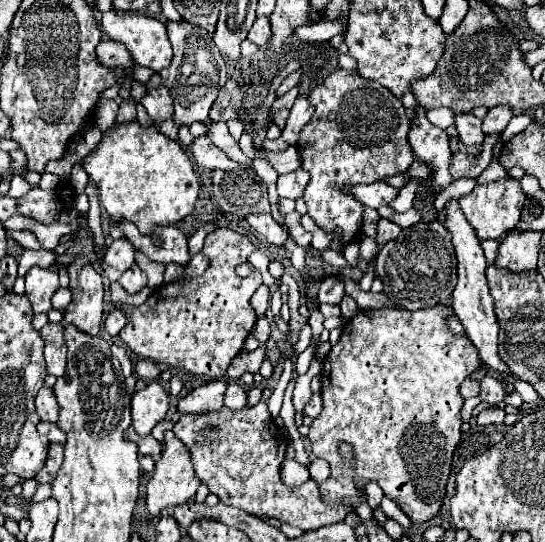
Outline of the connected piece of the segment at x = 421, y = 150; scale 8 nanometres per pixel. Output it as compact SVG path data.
M414 108L414 114L410 118L410 132L408 132L408 144L412 146L418 160L428 160L434 170L432 182L440 188L446 188L454 182L454 178L448 172L450 166L450 146L448 146L448 134L436 126L432 126L426 118L424 108Z

